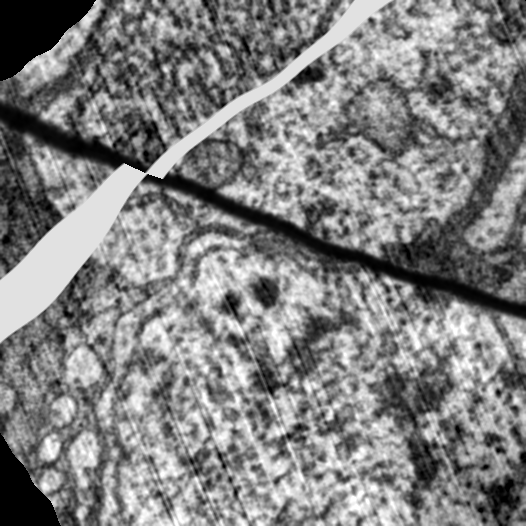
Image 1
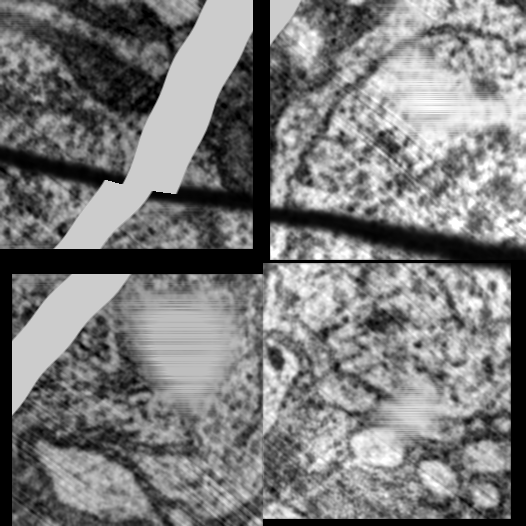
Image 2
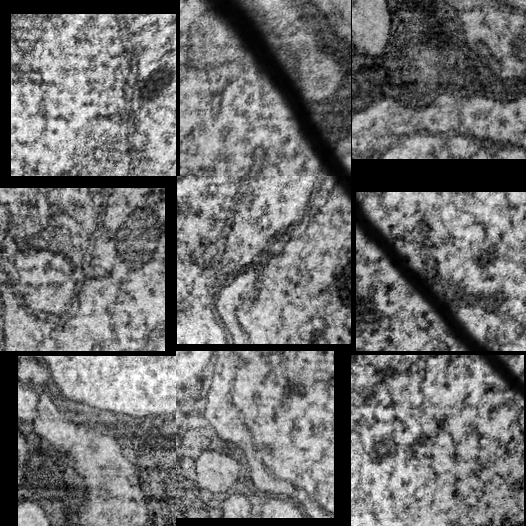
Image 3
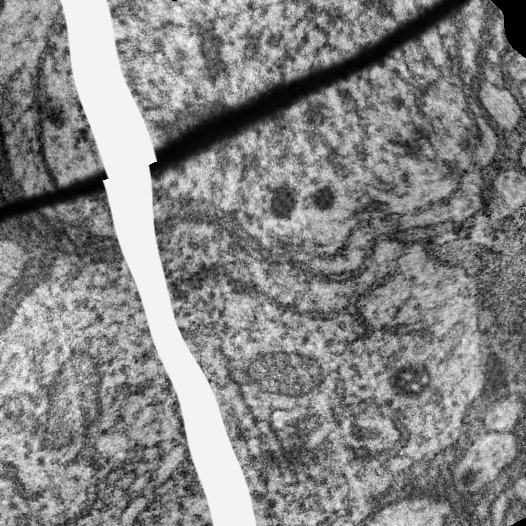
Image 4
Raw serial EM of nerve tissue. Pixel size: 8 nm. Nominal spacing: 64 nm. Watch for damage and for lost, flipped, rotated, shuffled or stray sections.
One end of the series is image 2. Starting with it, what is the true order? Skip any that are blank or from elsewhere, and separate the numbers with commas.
2, 3, 1, 4

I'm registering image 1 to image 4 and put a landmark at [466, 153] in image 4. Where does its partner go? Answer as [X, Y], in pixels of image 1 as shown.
[127, 387]

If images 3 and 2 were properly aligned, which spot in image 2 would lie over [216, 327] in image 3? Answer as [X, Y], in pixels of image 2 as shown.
[274, 338]

